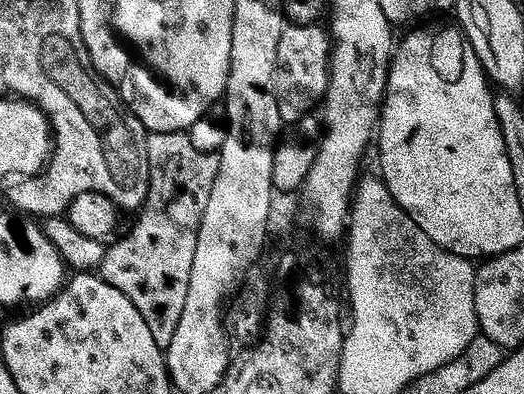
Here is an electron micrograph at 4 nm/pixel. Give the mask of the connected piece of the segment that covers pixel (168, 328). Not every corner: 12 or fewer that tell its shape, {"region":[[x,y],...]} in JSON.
{"region":[[150,133],[141,218],[99,275],[168,347],[221,159]]}

